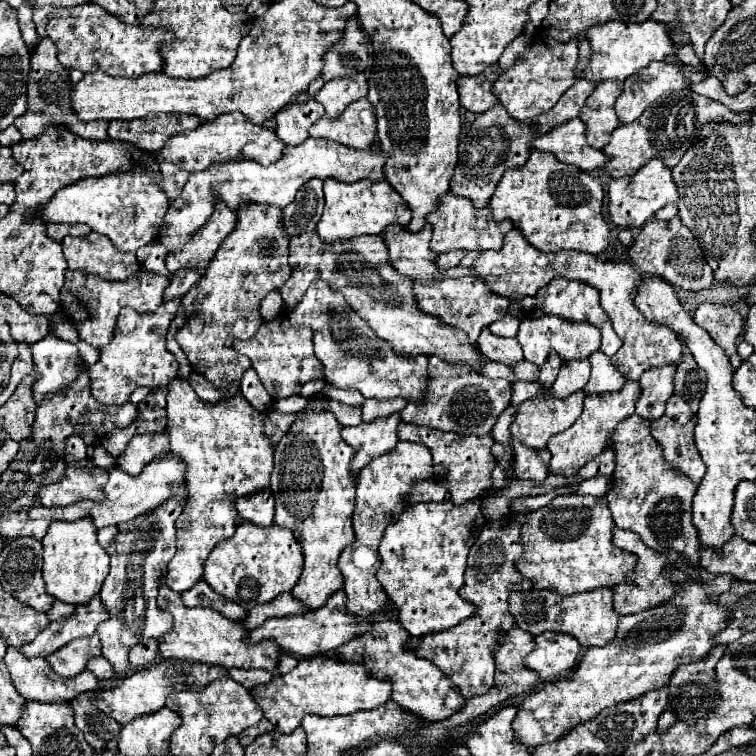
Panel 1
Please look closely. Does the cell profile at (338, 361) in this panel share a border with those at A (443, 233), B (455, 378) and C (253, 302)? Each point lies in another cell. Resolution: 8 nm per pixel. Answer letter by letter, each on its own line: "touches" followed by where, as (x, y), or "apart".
A: apart
B: touches (427, 382)
C: apart

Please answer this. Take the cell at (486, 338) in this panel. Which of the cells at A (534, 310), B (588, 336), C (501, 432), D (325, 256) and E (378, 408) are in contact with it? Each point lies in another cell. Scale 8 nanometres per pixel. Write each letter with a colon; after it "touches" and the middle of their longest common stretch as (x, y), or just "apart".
A: apart
B: touches (520, 346)
C: apart
D: touches (481, 351)
E: apart

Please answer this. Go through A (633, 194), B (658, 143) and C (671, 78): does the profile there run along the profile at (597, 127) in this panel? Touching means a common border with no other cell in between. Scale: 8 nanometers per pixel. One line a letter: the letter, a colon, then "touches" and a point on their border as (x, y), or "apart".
A: apart
B: touches (610, 136)
C: touches (615, 102)

